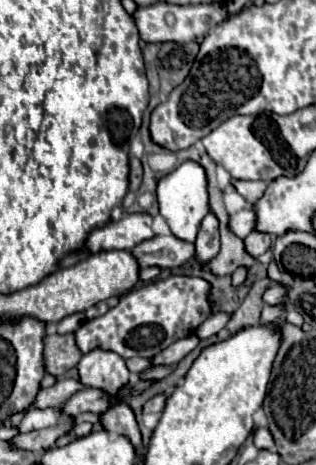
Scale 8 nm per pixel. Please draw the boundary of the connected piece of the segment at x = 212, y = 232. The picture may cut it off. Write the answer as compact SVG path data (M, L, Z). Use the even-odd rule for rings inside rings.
M209 212L201 220L195 246L197 246L197 262L209 262L209 258L213 258L213 254L217 254L219 222L217 222L217 216L213 212Z

